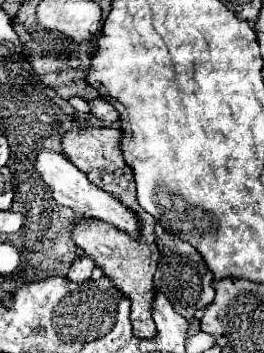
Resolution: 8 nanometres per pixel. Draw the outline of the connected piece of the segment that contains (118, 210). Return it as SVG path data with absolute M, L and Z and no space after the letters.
M42 150L34 162L34 170L38 172L38 176L50 186L52 196L56 196L58 204L64 204L68 208L72 208L76 214L80 216L90 216L90 218L100 218L120 230L126 230L130 234L138 234L138 220L134 216L132 210L128 210L126 206L122 206L122 202L118 202L114 196L110 196L108 192L100 190L98 186L94 186L90 180L86 180L86 176L74 166L70 164L70 160L66 160L62 154L58 152L50 152L50 150Z

